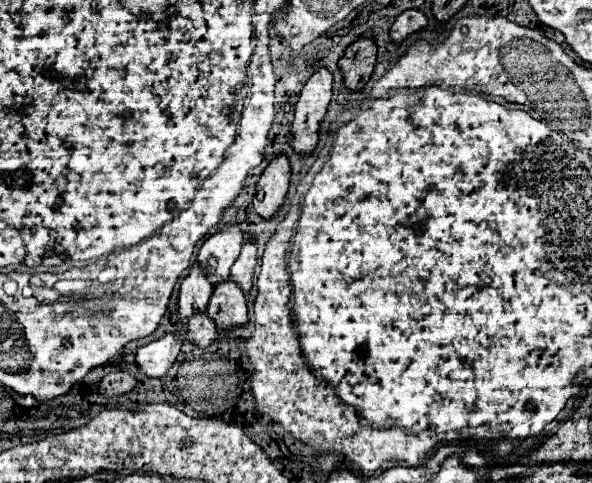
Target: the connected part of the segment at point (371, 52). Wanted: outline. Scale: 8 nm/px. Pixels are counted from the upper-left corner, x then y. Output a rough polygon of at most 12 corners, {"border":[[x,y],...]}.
{"border":[[359,39],[339,59],[349,91],[363,91],[373,73],[377,45]]}

